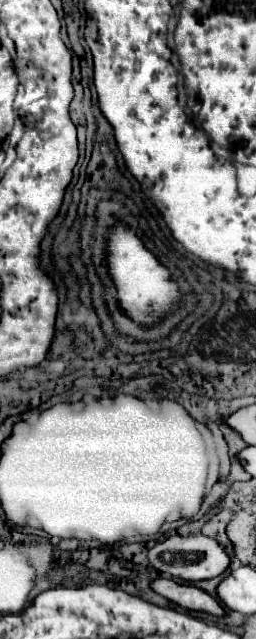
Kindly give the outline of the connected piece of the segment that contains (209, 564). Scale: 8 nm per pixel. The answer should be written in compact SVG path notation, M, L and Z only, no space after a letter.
M201 533L197 535L187 535L187 537L181 537L181 535L173 535L161 543L157 543L155 547L149 549L147 553L149 557L149 563L161 571L161 573L167 573L167 575L173 575L173 577L179 577L183 581L201 581L201 579L211 579L211 577L217 577L221 575L227 567L229 567L229 557L225 553L225 549L211 537L205 537Z

